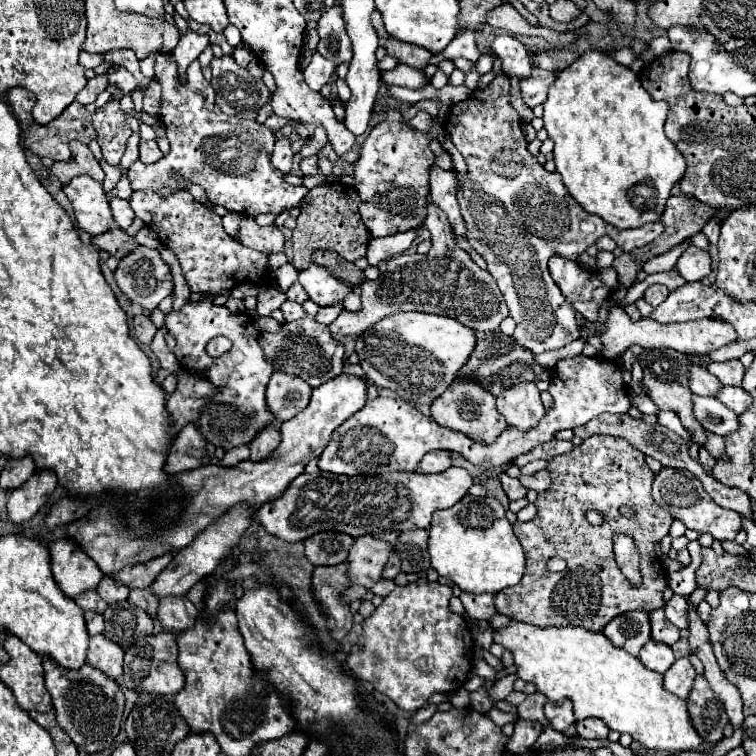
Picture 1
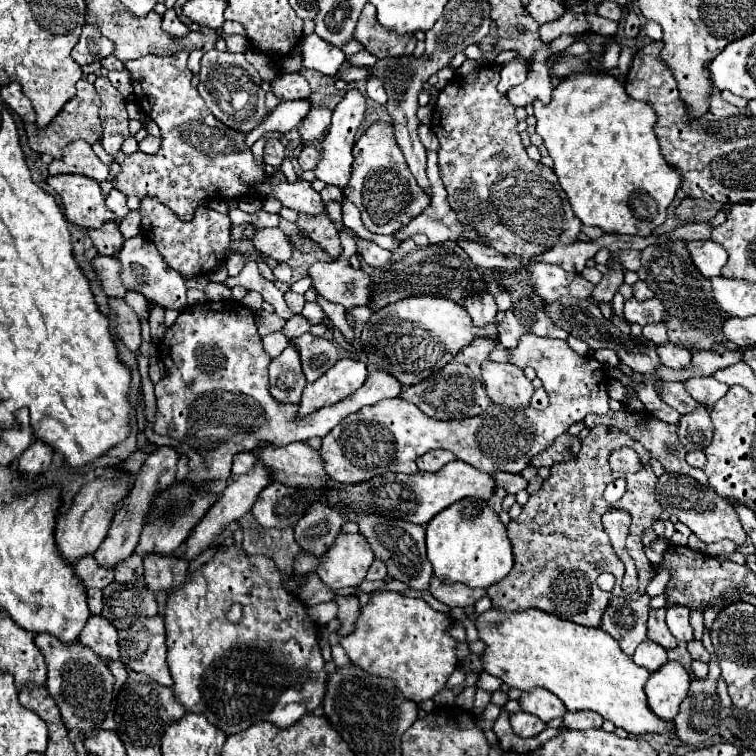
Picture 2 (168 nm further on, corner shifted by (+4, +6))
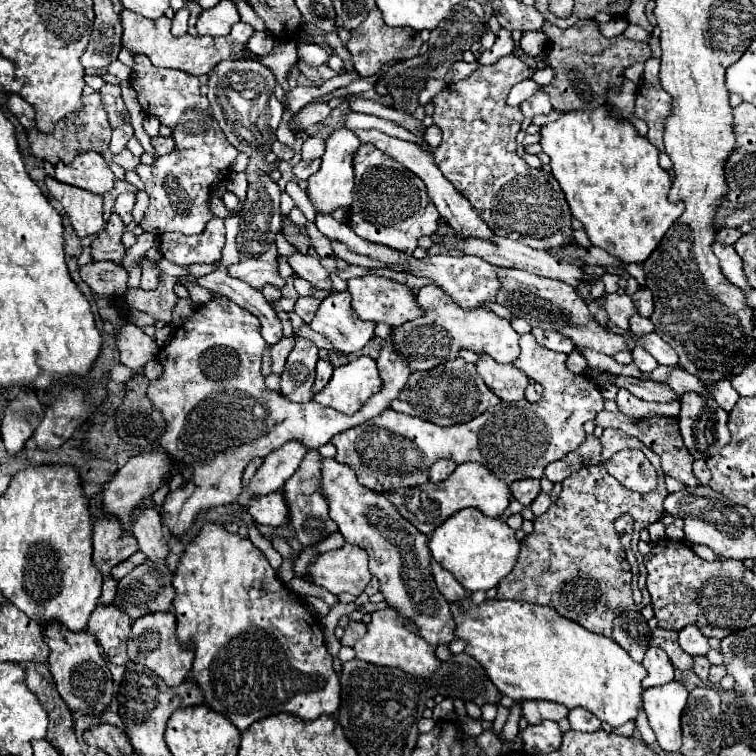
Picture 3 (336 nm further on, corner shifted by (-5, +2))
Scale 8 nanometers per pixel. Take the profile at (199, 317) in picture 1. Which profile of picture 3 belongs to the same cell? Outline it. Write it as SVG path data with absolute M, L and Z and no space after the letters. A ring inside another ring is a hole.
M214 293L212 299L206 305L200 305L174 333L172 341L160 349L158 361L164 367L164 373L160 379L150 381L148 387L148 399L154 403L156 409L162 411L162 415L168 421L166 433L160 437L160 447L172 457L180 459L182 463L188 463L194 469L192 481L186 483L186 487L168 493L164 501L164 513L162 523L172 535L182 535L186 529L190 529L192 521L206 511L208 507L220 507L230 505L238 499L242 493L242 473L246 465L254 457L266 457L280 445L284 445L290 439L302 441L308 449L318 449L320 445L326 445L336 433L342 433L350 427L360 425L362 421L368 421L370 417L382 413L388 409L388 403L402 391L402 387L408 381L410 365L408 361L394 349L392 343L386 343L380 347L380 355L376 359L380 377L382 377L382 391L368 399L368 403L354 415L344 415L336 409L322 407L316 401L294 403L288 401L284 395L270 391L264 385L264 377L260 373L262 367L262 355L264 355L266 343L260 335L260 321L250 311L242 309L228 297Z

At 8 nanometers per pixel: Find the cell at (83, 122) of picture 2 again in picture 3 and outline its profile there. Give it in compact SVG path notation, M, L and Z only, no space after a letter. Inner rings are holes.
M94 91L92 95L84 97L82 101L84 101L84 107L80 111L76 111L76 113L70 113L66 119L62 119L62 131L52 133L52 135L40 133L36 129L36 123L34 123L34 107L30 103L26 103L22 97L10 95L8 109L24 125L32 155L34 157L40 157L40 159L44 159L44 161L48 161L52 165L56 165L60 161L62 163L70 163L74 157L78 157L80 153L86 153L86 151L96 151L96 153L106 153L108 151L110 125L108 125L108 117L106 117L106 111L104 111L102 101L100 101L100 93Z

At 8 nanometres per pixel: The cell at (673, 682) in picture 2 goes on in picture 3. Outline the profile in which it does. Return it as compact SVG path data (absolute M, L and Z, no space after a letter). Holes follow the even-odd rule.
M668 683L662 687L652 687L642 693L642 707L648 717L652 731L656 733L656 743L662 751L678 751L682 743L680 717L686 705L688 691L682 683Z

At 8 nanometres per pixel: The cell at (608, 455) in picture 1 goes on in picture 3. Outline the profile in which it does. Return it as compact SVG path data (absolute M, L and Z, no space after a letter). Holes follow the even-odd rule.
M604 429L602 437L600 437L600 445L602 445L602 459L610 459L616 451L622 449L640 449L644 455L648 455L648 461L656 467L656 475L658 475L658 485L654 491L640 495L634 493L626 487L622 487L608 471L604 465L594 465L594 467L586 467L580 469L576 473L572 473L570 477L566 477L562 481L562 493L560 497L550 505L550 509L542 515L536 517L534 521L534 533L528 535L522 543L520 543L520 555L518 561L514 565L514 569L498 583L498 597L500 599L516 599L516 601L526 601L526 603L538 603L538 605L550 605L554 607L562 617L580 623L582 627L586 627L588 631L600 633L610 637L612 635L612 623L614 619L624 613L624 611L640 611L644 605L650 603L650 595L646 589L646 567L643 555L635 549L635 556L639 564L638 585L644 601L640 605L634 603L632 599L632 589L630 589L630 567L624 555L624 547L618 539L618 533L614 529L614 521L622 515L630 515L634 519L634 534L632 541L637 544L640 541L639 532L646 529L650 523L660 521L664 517L664 507L662 501L666 497L666 485L664 485L664 473L660 469L660 459L658 455L654 455L652 449L648 449L646 445L642 445L636 437L630 437L618 429Z

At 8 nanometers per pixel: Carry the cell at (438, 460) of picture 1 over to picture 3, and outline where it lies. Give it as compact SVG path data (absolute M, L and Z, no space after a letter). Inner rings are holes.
M440 459L440 461L436 461L436 463L432 465L432 469L430 469L430 481L434 481L434 483L444 481L444 479L448 479L448 477L454 473L454 469L456 469L456 463L454 463L454 461L450 461L450 459Z

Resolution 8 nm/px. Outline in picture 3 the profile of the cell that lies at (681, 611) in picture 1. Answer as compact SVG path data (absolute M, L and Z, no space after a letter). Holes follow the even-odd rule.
M686 625L686 629L682 629L678 633L678 643L680 643L682 651L686 651L692 657L706 655L710 651L708 639L700 633L700 629L696 625Z

